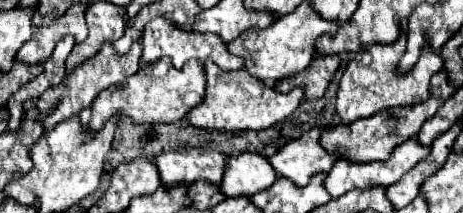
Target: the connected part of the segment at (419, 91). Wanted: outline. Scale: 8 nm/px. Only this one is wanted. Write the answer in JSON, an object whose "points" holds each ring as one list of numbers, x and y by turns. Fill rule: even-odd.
{"points":[[404,33,400,35,398,41,394,41,390,45,376,43,370,47,362,47,362,51,358,51,354,55,354,59,344,69,340,89,338,89,336,111,338,111,338,117,342,119,342,123,352,123,356,119,370,117,376,111,388,109,388,107,416,105,430,97,430,91,428,91,430,79,434,73,440,73,444,69,444,59,426,43,416,65,408,73,402,75,402,73,398,73,398,63,402,59,402,55,404,55]]}

